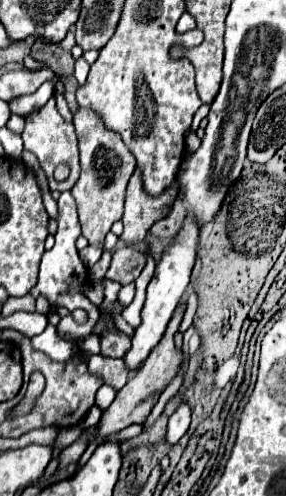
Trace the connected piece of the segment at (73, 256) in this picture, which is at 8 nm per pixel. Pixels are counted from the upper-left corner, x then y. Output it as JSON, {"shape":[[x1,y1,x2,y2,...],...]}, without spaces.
{"shape":[[64,191,58,199,58,219,57,232,55,234,55,244,50,251,44,251,42,255,42,263,40,263,40,275,38,275,38,283,36,287,32,287,30,295,34,299,38,297,46,297,50,301,52,307,66,307,66,309,86,309,88,311,88,321,86,323,76,323,76,331,74,329,66,329,66,335,76,333,76,341,86,339,88,335,92,335,94,325,98,323,98,315,100,315,100,307,94,305,86,295,84,295,84,285,88,281,88,267,86,263,80,259,78,249,76,249,76,239,82,233,80,223,78,223,78,213,76,213,76,203,70,191]]}

